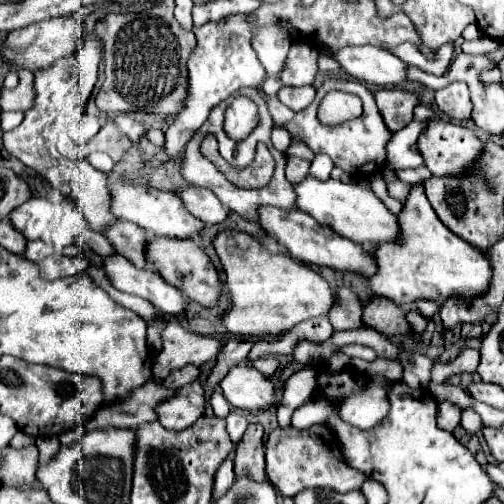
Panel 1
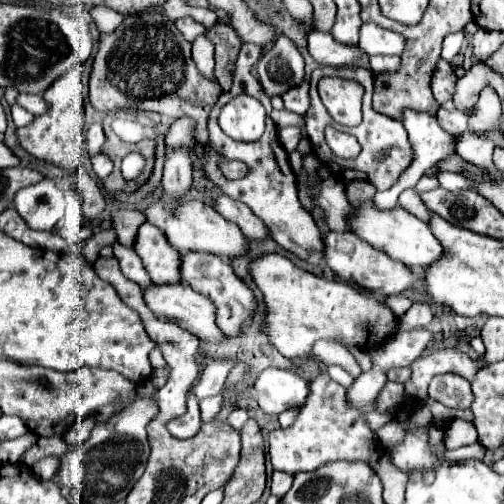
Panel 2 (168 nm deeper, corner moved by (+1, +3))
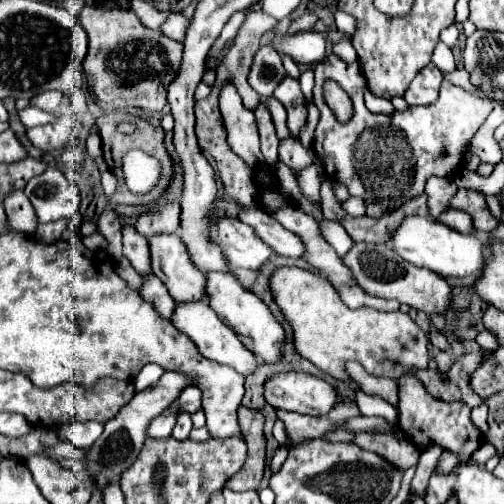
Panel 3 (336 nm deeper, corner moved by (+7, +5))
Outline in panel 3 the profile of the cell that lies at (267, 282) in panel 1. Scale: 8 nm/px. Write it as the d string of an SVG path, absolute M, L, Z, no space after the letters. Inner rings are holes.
M298 267L276 269L270 287L278 307L294 329L298 353L334 379L350 381L346 361L358 361L370 375L390 379L400 379L410 369L428 367L426 333L412 323L410 315L400 311L382 313L370 307L350 309L326 277Z

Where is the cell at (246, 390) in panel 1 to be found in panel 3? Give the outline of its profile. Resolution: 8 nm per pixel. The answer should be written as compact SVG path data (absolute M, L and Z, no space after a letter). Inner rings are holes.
M304 371L278 373L264 385L264 391L274 409L302 415L326 415L336 405L336 389Z

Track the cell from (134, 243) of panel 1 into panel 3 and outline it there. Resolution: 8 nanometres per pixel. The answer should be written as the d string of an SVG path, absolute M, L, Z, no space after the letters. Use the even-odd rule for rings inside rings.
M154 235L150 241L154 275L168 287L168 293L178 303L206 299L206 275L188 263L188 251L176 235Z

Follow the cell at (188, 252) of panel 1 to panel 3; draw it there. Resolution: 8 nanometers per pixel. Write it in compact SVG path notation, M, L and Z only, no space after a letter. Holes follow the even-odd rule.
M212 271L206 275L208 275L208 303L216 311L216 315L222 319L222 323L228 323L228 327L236 331L238 339L264 363L280 361L286 335L282 325L270 313L270 309L252 291L244 289L234 275L224 271Z

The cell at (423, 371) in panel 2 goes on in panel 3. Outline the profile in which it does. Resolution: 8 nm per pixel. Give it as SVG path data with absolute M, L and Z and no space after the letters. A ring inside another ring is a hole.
M430 323L430 335L428 335L428 337L430 337L434 349L440 349L440 351L448 351L448 349L450 349L448 339L444 337L444 333L440 333L432 323Z

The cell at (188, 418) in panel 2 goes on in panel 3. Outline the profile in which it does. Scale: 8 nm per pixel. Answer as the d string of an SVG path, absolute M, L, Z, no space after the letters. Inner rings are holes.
M178 411L178 415L176 415L176 425L174 425L174 431L172 431L172 435L174 435L176 439L184 441L184 439L188 439L188 433L190 433L190 429L192 429L190 413L186 413L186 411Z

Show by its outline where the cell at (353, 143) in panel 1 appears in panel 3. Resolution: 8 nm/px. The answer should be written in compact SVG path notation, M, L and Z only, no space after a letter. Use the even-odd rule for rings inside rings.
M328 55L316 67L316 85L313 88L313 98L316 107L320 109L320 123L314 133L312 149L320 155L326 175L332 181L346 185L348 193L366 201L366 215L382 217L402 203L410 201L424 193L424 185L430 177L452 177L462 167L464 149L470 145L472 137L484 123L484 119L492 111L492 101L484 101L474 97L472 93L456 87L448 81L440 87L440 97L432 105L422 107L406 107L406 111L396 111L394 115L378 115L370 113L364 105L362 89L364 75L360 65L344 63L336 55ZM336 81L352 99L354 113L346 123L340 123L334 111L324 101L324 83ZM362 135L362 177L356 171L356 159L352 159L352 147L360 141ZM382 179L394 179L396 187L382 187Z

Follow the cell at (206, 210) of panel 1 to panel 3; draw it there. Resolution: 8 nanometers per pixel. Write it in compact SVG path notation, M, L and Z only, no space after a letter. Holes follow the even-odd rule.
M250 205L244 207L244 211L240 213L240 221L252 225L256 229L256 233L274 249L274 253L282 255L282 257L290 257L290 259L302 259L304 257L304 241L284 229L276 219L272 219L266 211L260 211L260 207Z

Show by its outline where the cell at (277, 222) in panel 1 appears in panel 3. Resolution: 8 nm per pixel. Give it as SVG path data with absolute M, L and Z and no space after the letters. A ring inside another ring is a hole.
M354 243L350 253L344 257L344 263L356 275L356 281L376 297L396 299L406 303L408 307L424 313L446 313L452 305L452 287L436 273L428 269L420 269L408 261L404 261L398 253L392 251L390 245L372 245L372 243Z

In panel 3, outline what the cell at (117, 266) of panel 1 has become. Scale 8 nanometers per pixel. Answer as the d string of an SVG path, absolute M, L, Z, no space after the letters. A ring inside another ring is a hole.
M184 303L184 305L178 305L176 315L172 317L172 323L174 323L174 327L178 331L184 331L190 337L190 341L198 347L198 351L206 359L228 365L228 367L236 369L242 377L248 377L248 375L252 375L256 371L256 367L258 367L256 355L242 345L242 341L236 337L236 333L218 319L218 315L212 311L212 307L208 303Z

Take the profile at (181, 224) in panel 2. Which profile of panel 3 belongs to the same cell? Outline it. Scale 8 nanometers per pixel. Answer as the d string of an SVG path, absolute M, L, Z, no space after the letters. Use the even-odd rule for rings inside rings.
M232 217L212 219L212 237L218 239L216 243L220 243L234 267L258 271L274 253L272 247L256 235L254 227Z

